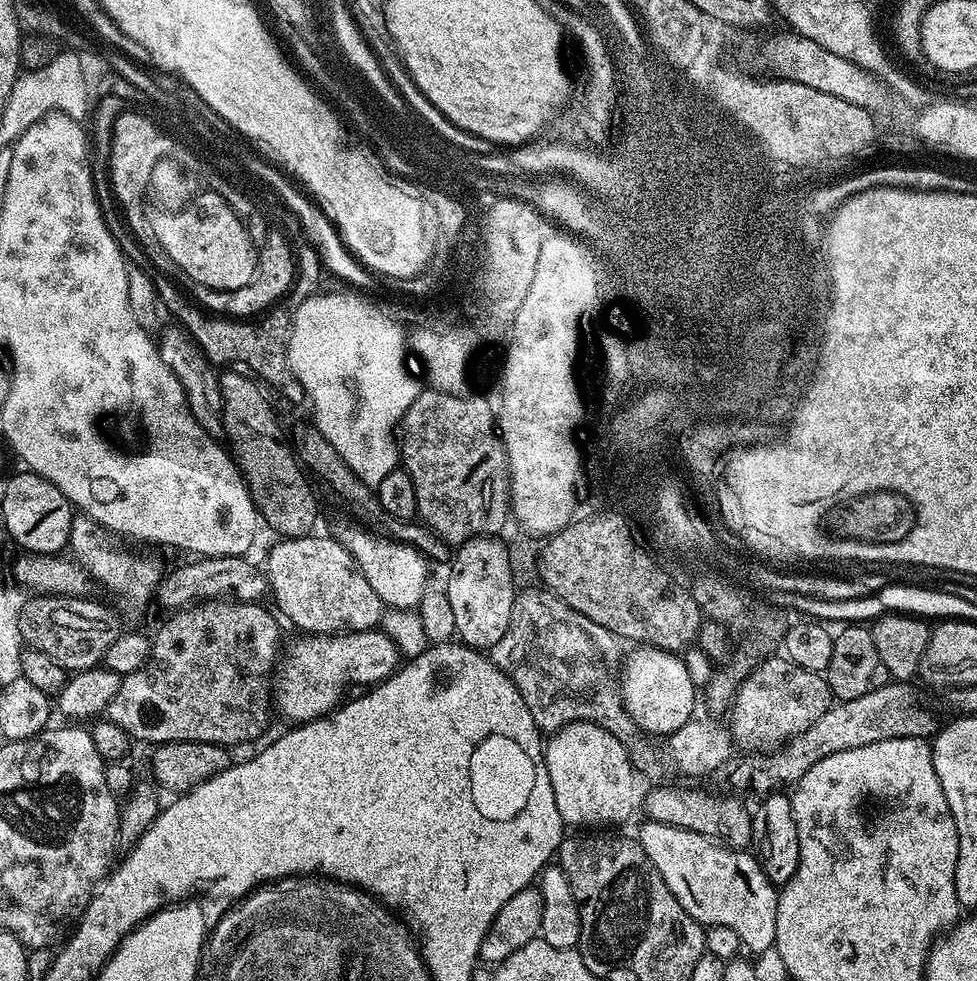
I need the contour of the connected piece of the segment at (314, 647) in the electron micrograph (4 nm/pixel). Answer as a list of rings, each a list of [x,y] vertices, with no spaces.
[[[382,630],[346,632],[331,638],[324,634],[304,638],[300,644],[300,652],[294,653],[284,668],[288,675],[288,716],[292,722],[327,716],[341,703],[340,695],[345,695],[346,686],[375,686],[381,680],[387,680],[401,664],[400,648]]]

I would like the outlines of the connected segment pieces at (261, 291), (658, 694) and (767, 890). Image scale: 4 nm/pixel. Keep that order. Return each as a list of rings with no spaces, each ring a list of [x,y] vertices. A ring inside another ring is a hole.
[[[284,234],[269,235],[268,241],[259,249],[256,272],[246,286],[238,290],[218,290],[210,286],[199,286],[198,294],[201,300],[199,303],[209,313],[219,314],[225,318],[256,318],[259,312],[266,311],[275,300],[280,300],[283,296],[287,297],[298,275],[294,248],[293,245],[288,245],[287,239],[289,240],[289,237]]]
[[[641,647],[636,651],[628,664],[626,660],[626,669],[622,674],[624,705],[637,728],[668,738],[694,716],[698,689],[691,682],[687,667],[679,655],[651,647]]]
[[[645,819],[643,823],[638,833],[642,850],[646,850],[646,858],[654,862],[686,914],[705,926],[717,924],[734,930],[747,951],[769,951],[775,945],[778,888],[768,881],[751,851],[730,848],[657,820]]]

